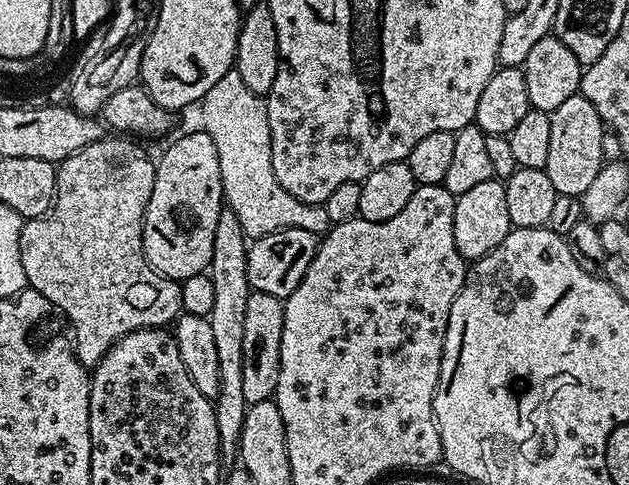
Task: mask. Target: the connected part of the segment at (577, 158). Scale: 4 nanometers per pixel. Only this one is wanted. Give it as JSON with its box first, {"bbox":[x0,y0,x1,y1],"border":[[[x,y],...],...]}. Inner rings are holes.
{"bbox":[543,92,606,198],"border":[[[579,92],[550,113],[550,149],[543,170],[546,176],[550,176],[550,184],[554,184],[557,194],[579,198],[604,167],[602,136],[606,127],[598,116],[598,108],[594,108],[594,104],[590,104],[590,100]]]}

